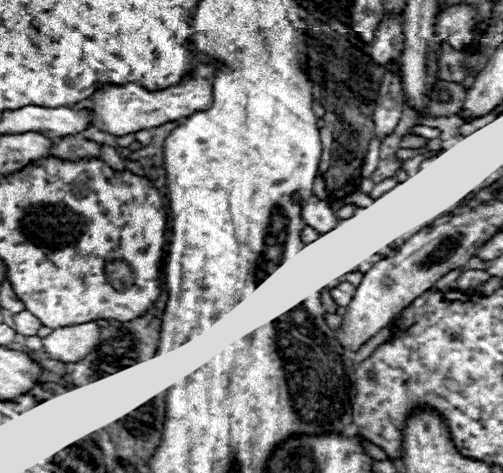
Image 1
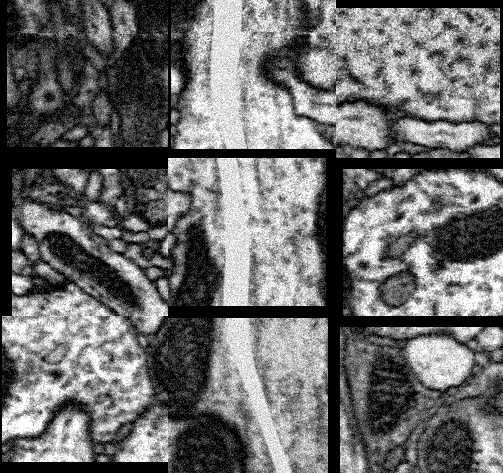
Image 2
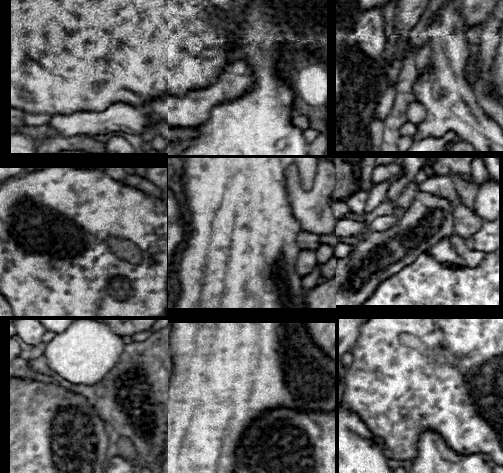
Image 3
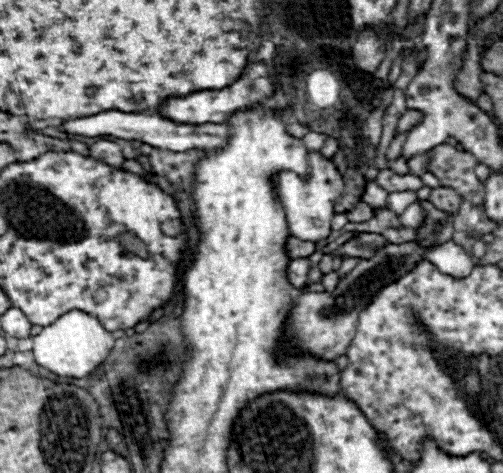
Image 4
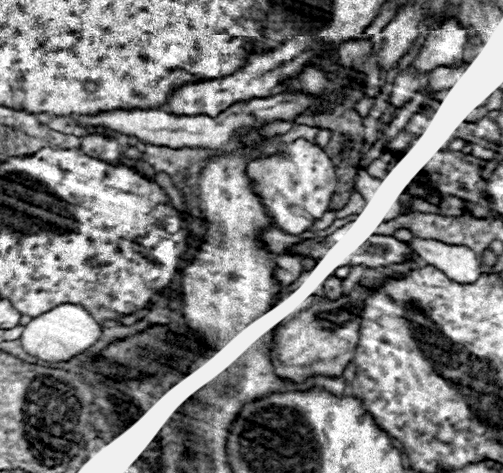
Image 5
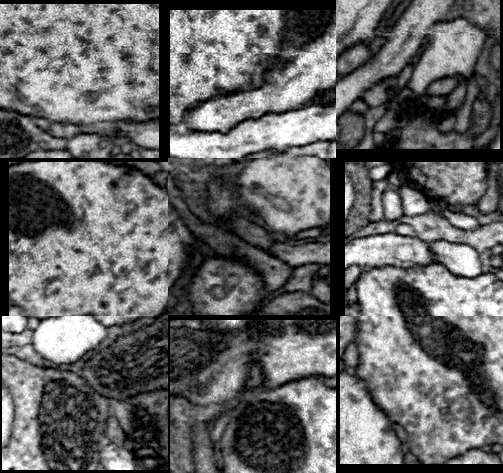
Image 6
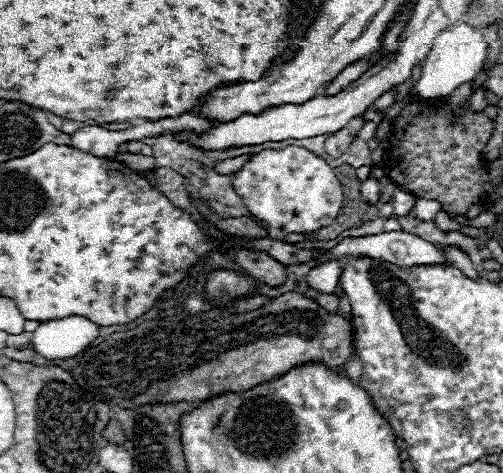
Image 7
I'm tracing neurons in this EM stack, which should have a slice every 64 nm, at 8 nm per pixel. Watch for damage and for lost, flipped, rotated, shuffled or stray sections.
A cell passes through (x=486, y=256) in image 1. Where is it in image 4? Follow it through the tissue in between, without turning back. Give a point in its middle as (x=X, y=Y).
(x=498, y=202)

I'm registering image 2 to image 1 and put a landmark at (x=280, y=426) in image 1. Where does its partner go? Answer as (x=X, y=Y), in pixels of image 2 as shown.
(x=216, y=417)

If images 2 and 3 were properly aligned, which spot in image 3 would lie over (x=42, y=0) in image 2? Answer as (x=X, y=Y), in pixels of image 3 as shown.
(x=457, y=2)

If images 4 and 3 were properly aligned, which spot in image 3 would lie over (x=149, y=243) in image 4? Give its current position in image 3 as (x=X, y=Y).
(x=148, y=253)

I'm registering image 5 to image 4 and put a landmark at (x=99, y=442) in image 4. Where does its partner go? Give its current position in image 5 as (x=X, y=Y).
(x=85, y=430)

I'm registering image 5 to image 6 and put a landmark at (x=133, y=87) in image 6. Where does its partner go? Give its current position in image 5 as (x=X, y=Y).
(x=136, y=77)

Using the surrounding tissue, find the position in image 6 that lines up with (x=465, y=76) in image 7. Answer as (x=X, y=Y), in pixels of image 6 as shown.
(x=462, y=66)

